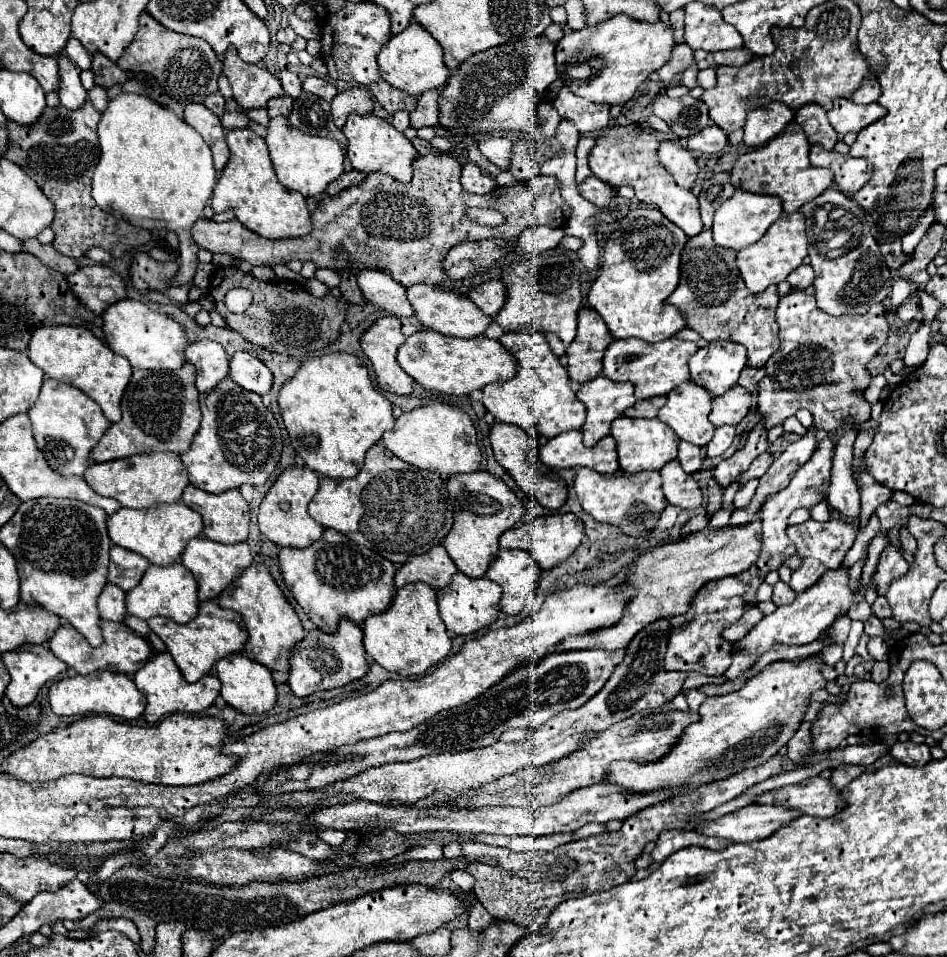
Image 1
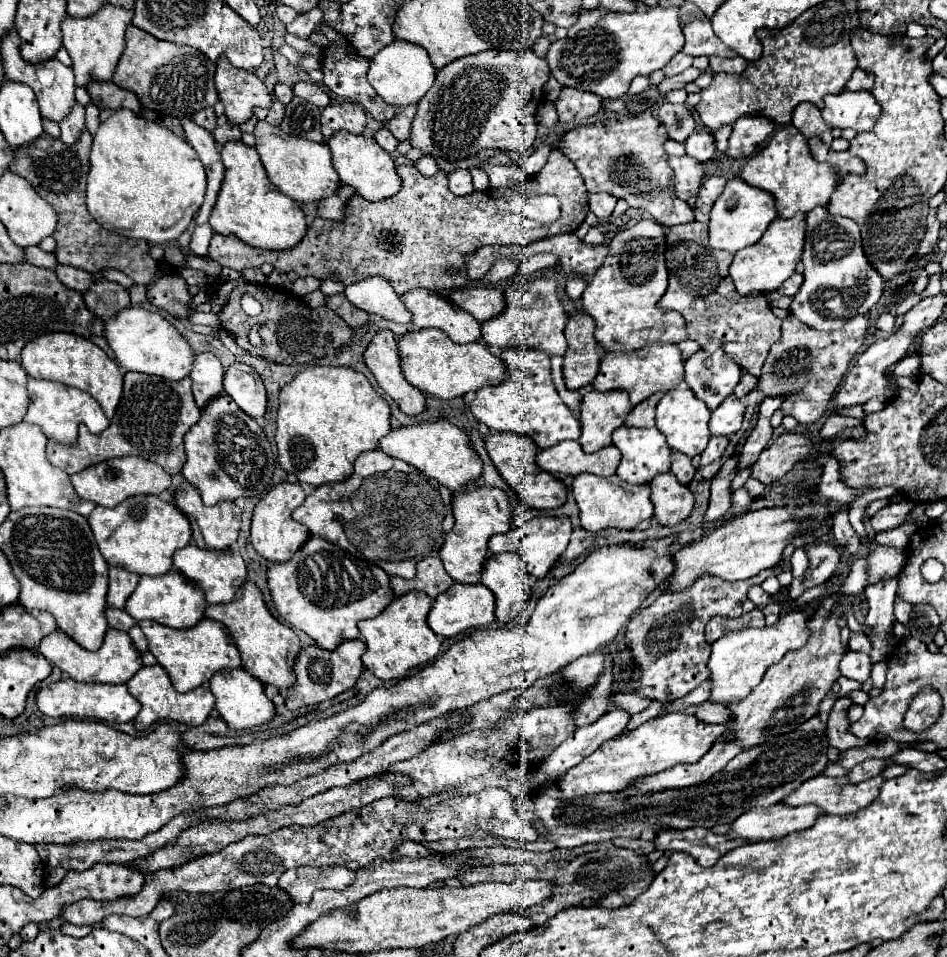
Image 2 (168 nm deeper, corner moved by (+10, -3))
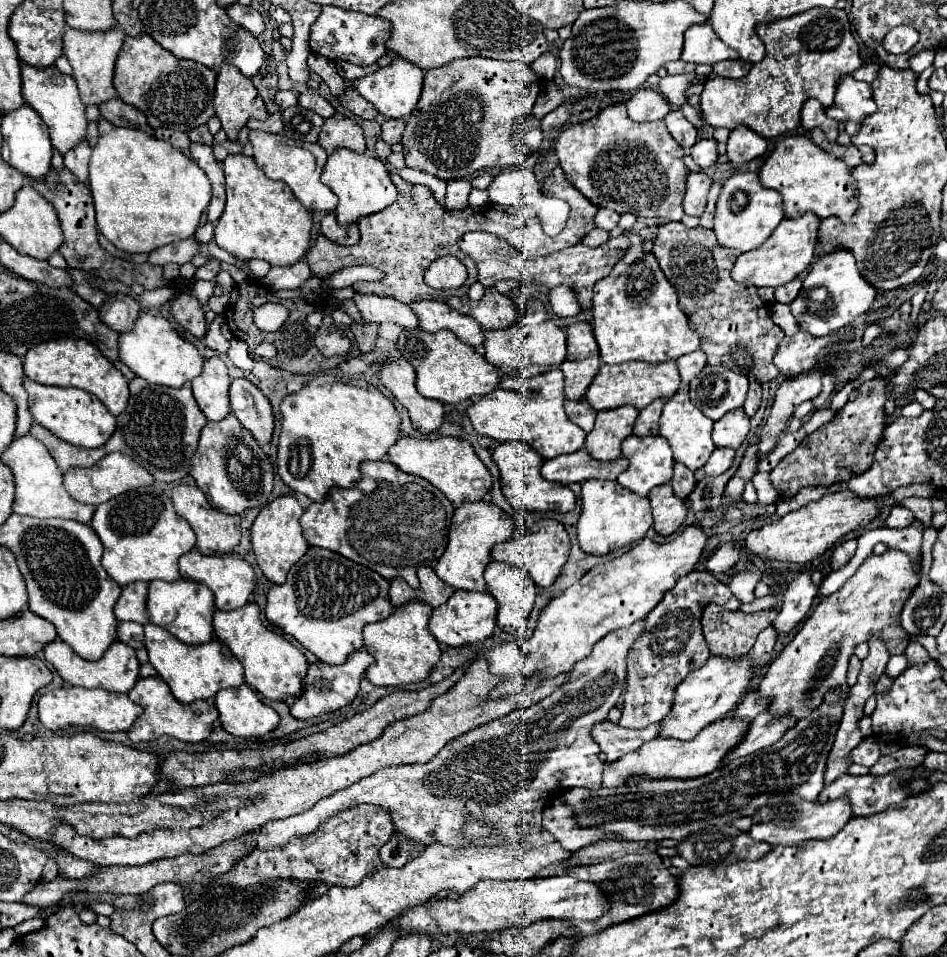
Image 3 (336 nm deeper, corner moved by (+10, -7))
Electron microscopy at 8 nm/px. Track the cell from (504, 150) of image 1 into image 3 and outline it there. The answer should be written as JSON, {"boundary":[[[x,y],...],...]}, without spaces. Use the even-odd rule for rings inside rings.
{"boundary":[[[508,168],[496,174],[486,190],[490,202],[500,206],[528,206],[540,192],[534,174],[524,168]]]}

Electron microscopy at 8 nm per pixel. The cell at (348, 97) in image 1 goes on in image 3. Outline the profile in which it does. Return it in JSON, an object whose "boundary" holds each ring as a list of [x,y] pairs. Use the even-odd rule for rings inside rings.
{"boundary":[[[332,116],[324,120],[320,140],[318,144],[332,154],[336,148],[350,148],[354,152],[364,152],[366,142],[364,142],[364,132],[356,120],[346,118],[346,116]]]}

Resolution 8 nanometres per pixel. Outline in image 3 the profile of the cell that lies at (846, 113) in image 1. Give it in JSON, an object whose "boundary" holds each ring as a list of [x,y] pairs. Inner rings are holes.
{"boundary":[[[846,76],[840,80],[836,90],[836,100],[830,108],[826,108],[826,116],[838,120],[840,124],[846,122],[862,124],[866,116],[870,116],[874,110],[876,110],[876,102],[872,100],[870,84]]]}

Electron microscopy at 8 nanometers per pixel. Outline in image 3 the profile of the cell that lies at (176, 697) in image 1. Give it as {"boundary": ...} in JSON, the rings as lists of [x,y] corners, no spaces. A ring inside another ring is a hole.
{"boundary":[[[150,676],[150,678],[140,678],[136,682],[136,686],[128,692],[130,700],[136,702],[138,706],[144,708],[144,714],[132,724],[132,728],[128,730],[128,736],[132,742],[150,742],[156,740],[160,736],[172,736],[184,742],[202,742],[210,736],[212,728],[214,728],[214,720],[218,718],[218,710],[210,700],[196,700],[190,704],[182,704],[178,702],[168,684],[160,678],[160,676]]]}

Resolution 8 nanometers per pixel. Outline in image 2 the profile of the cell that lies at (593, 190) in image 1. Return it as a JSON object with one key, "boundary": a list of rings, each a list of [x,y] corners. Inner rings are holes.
{"boundary":[[[602,192],[600,194],[590,194],[588,206],[590,206],[590,212],[596,214],[596,218],[606,220],[616,206],[616,198],[610,196],[610,194],[602,194]]]}

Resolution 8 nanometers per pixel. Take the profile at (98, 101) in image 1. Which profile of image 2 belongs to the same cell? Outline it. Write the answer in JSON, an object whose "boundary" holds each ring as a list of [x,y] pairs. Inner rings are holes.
{"boundary":[[[88,104],[86,106],[86,130],[94,136],[94,132],[98,130],[98,114],[100,114],[100,110],[94,106],[94,104]]]}

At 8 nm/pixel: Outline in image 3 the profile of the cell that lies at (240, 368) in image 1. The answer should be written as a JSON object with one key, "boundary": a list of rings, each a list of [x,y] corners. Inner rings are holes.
{"boundary":[[[234,378],[230,384],[230,408],[260,446],[270,442],[274,430],[272,406],[258,386],[246,378]]]}

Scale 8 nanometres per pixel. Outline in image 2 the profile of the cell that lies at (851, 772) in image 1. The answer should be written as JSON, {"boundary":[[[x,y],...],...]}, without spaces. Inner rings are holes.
{"boundary":[[[870,758],[870,760],[864,760],[862,764],[854,766],[850,772],[848,772],[848,778],[850,782],[862,782],[862,780],[868,780],[872,776],[878,776],[888,764],[892,764],[892,760],[876,760],[876,758]]]}

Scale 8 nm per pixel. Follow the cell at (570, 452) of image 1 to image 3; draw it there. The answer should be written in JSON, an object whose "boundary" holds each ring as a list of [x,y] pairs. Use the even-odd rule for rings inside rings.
{"boundary":[[[586,448],[566,454],[566,456],[556,456],[554,460],[546,460],[542,466],[542,476],[550,482],[558,484],[570,484],[570,482],[584,482],[590,478],[596,480],[616,480],[620,472],[628,468],[628,460],[624,456],[604,462],[604,460],[594,460]]]}

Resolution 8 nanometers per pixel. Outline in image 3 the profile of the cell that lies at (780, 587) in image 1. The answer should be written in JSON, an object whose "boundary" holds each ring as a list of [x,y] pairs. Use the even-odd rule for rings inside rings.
{"boundary":[[[768,626],[766,630],[762,630],[756,638],[754,648],[750,650],[750,656],[754,660],[756,666],[768,664],[772,660],[772,652],[774,652],[774,642],[776,642],[776,632],[774,626]]]}

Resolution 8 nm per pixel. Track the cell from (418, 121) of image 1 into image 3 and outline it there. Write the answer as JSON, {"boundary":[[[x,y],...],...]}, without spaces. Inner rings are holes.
{"boundary":[[[388,118],[382,122],[382,140],[388,144],[398,144],[402,140],[402,132],[406,122],[402,118]]]}

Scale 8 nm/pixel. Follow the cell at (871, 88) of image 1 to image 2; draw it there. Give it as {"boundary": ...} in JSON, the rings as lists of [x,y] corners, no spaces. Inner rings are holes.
{"boundary":[[[856,68],[854,74],[852,74],[852,78],[848,80],[846,88],[848,90],[870,90],[872,82],[874,82],[874,76],[870,72],[864,72],[864,70]]]}

